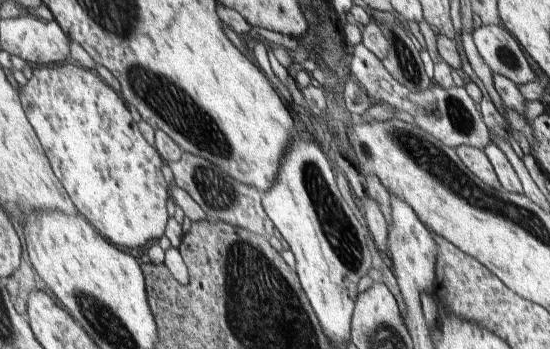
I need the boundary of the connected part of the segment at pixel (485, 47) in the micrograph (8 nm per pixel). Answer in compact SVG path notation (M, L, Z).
M479 26L472 31L471 38L475 50L493 75L502 75L517 86L533 80L533 72L529 74L521 48L503 28Z

